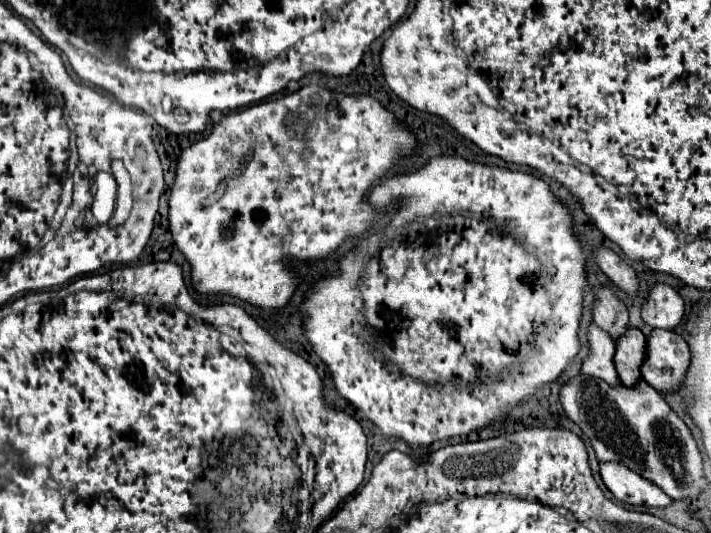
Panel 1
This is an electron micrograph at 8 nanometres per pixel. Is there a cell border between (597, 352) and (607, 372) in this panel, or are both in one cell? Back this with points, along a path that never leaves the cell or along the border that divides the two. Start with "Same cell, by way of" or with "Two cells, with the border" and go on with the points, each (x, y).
Same cell, by way of (605, 362)

